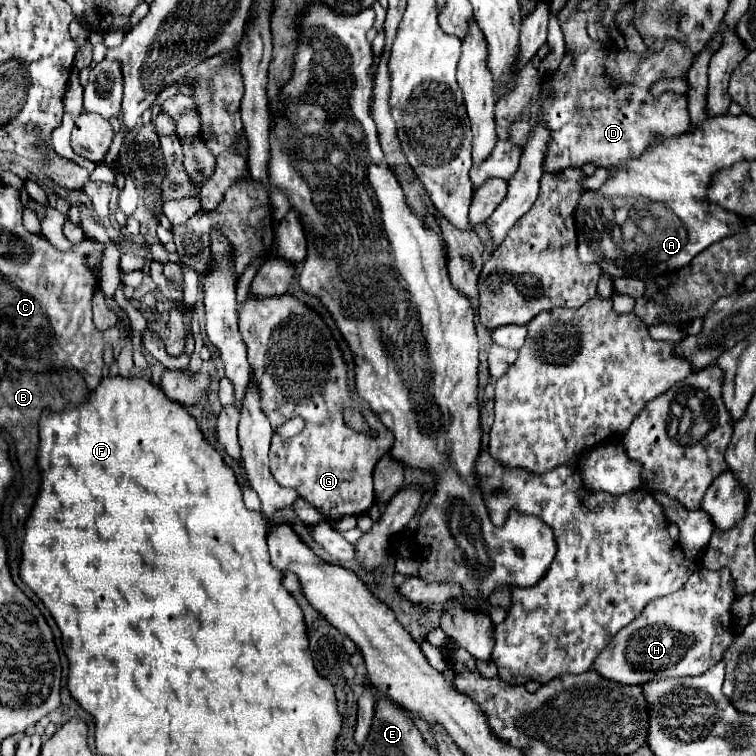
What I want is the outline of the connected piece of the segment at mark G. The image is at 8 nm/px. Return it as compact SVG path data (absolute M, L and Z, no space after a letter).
M248 293L244 305L238 309L238 325L242 339L248 347L248 363L260 385L262 409L268 415L272 427L276 429L296 415L306 421L304 431L290 439L282 439L278 433L272 435L270 471L274 479L284 487L294 487L296 491L300 491L302 499L316 505L326 515L326 519L366 513L376 501L372 487L372 469L376 461L394 445L394 435L368 407L362 407L360 411L364 413L368 425L378 431L376 439L372 439L370 433L354 431L344 423L342 409L354 405L348 389L348 367L338 347L338 341L334 339L324 319L318 315L316 309L298 301L294 295L254 297Z

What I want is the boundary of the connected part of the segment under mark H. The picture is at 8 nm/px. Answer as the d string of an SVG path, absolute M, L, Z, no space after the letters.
M726 567L722 571L700 569L690 575L688 583L680 587L680 591L654 599L652 603L648 603L648 607L644 607L638 619L634 619L628 627L620 629L616 637L612 637L612 643L608 643L608 647L604 647L604 651L596 657L594 669L600 671L600 675L624 685L638 685L638 683L644 685L648 681L658 681L658 679L702 675L720 661L722 651L732 643L736 635L736 629L732 627L734 601L736 601L736 591L730 569Z

